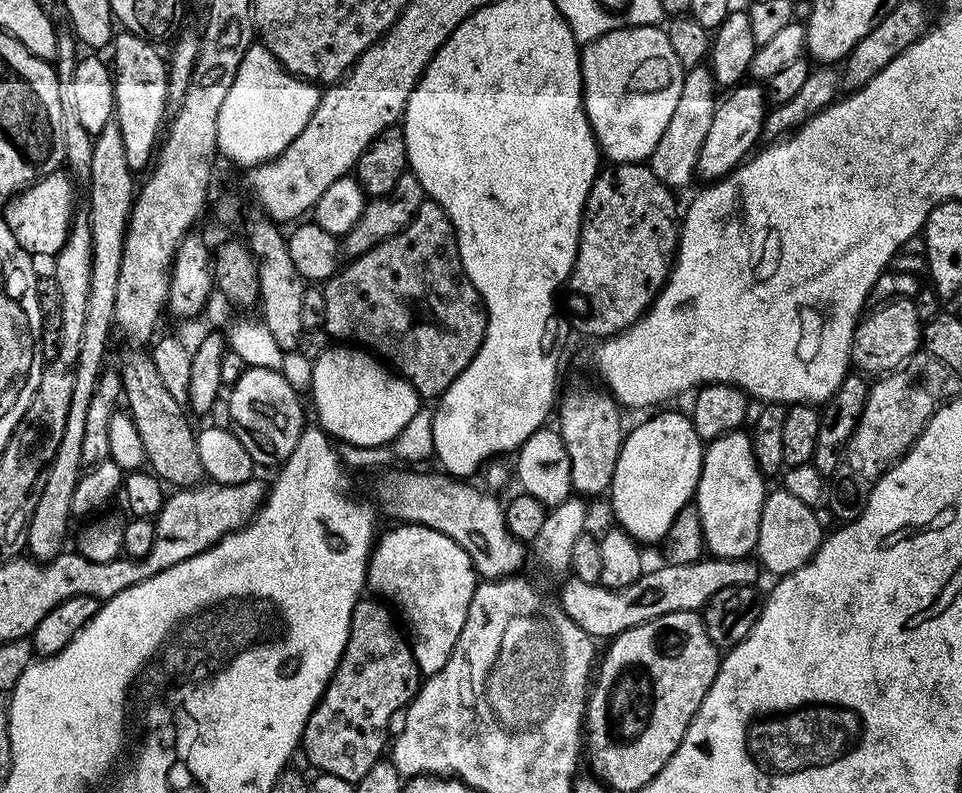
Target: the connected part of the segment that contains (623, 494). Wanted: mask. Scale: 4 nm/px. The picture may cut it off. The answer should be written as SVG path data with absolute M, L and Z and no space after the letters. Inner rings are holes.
M660 412L657 416L642 421L633 432L629 431L618 454L618 466L614 470L610 489L615 523L638 542L663 541L666 530L670 530L670 522L674 522L674 514L678 514L678 510L682 510L682 506L689 504L695 497L698 478L704 465L705 447L705 441L700 440L694 430L691 415L685 413L683 416L680 412Z

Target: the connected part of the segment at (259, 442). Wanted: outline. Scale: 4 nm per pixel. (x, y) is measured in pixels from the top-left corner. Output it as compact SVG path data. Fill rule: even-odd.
M248 367L238 378L238 382L231 385L228 396L228 416L232 419L231 427L237 438L242 442L242 446L249 451L250 458L256 466L262 464L283 465L285 460L294 454L294 446L298 438L304 433L306 421L304 421L304 404L300 401L301 393L275 368L254 368Z

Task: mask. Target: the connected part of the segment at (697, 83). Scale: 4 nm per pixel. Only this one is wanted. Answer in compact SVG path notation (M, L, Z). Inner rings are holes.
M700 63L687 69L682 82L682 94L678 98L678 106L674 106L674 114L658 138L658 146L654 146L646 163L658 179L667 188L679 190L691 182L697 175L696 163L698 154L702 154L702 142L706 142L706 134L710 131L710 122L714 118L714 110L718 103L718 85L712 76L712 69L707 63Z

